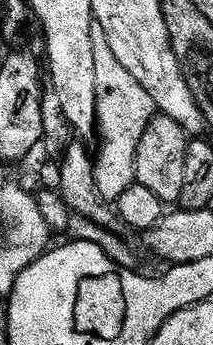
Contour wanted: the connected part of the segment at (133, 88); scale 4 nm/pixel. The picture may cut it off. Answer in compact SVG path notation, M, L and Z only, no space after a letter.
M92 26L93 37L93 74L96 78L97 103L95 121L99 143L99 156L93 159L95 185L103 199L116 201L131 184L135 183L135 154L137 145L143 136L143 130L155 118L155 102L143 86L136 81L133 73L113 57L113 49L109 49L109 41L105 33Z

